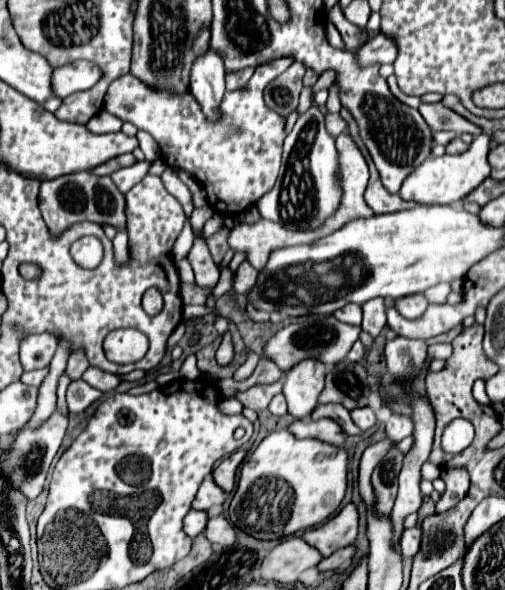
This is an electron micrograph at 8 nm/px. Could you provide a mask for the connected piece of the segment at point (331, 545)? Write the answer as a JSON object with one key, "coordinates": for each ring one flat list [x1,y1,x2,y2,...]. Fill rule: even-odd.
{"coordinates":[[348,503,338,515,316,529,308,529,302,533,302,539,316,547,322,557,332,555,340,547,348,547,354,543,358,535,358,511,352,503]]}

